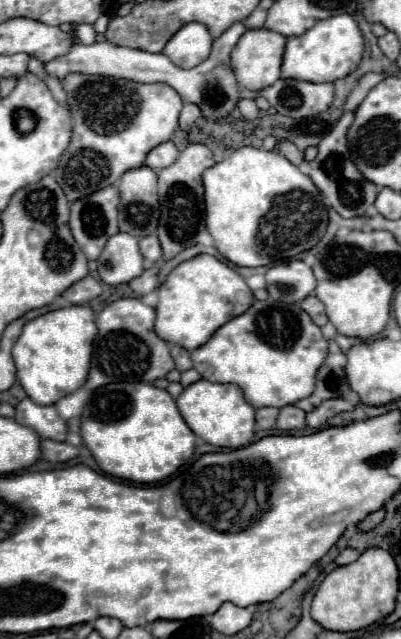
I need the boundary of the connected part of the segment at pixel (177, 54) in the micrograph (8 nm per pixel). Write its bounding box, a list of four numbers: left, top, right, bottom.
[163,24,211,68]

